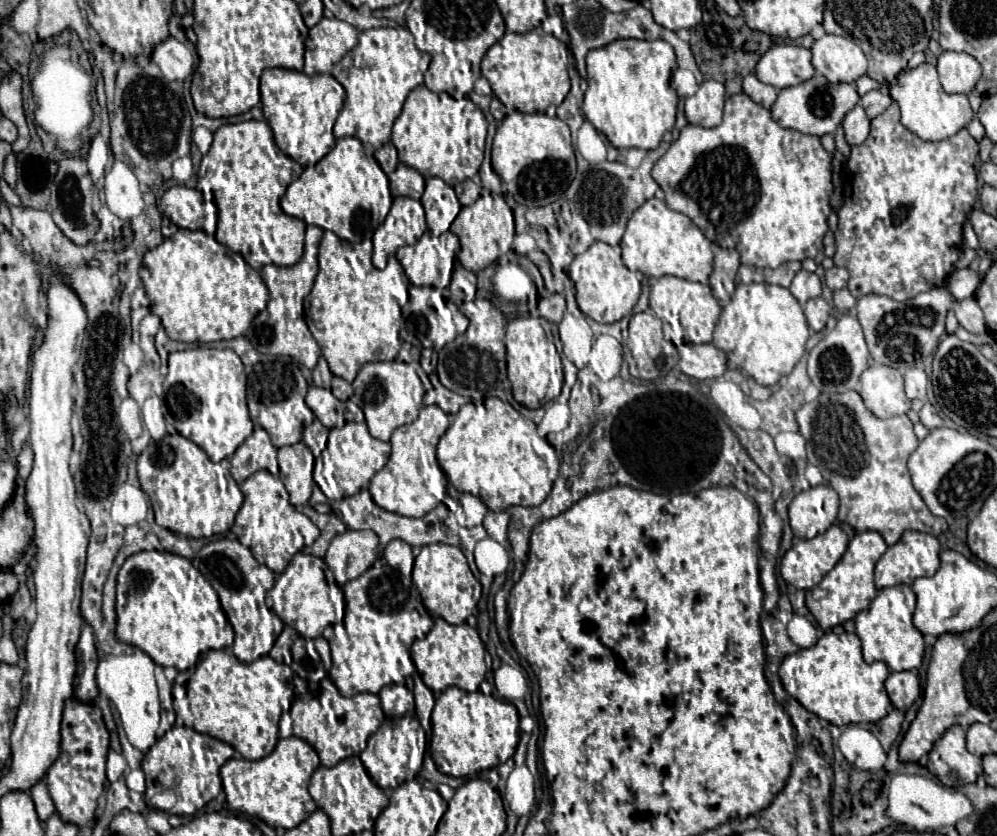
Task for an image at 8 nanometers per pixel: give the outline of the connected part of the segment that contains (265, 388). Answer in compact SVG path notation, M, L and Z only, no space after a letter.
M275 358L259 366L259 374L254 372L247 379L247 406L254 425L263 426L271 436L275 448L297 444L303 436L303 428L315 420L311 408L305 404L307 380L303 378L299 364L293 360Z

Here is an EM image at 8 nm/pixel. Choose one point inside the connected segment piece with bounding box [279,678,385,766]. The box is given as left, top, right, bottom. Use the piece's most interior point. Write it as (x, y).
(337, 727)

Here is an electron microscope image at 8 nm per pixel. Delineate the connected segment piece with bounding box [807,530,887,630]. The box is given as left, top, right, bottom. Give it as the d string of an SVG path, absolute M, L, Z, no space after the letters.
M857 532L849 542L847 552L835 564L835 568L815 588L807 590L807 608L823 630L853 620L861 610L869 608L871 600L877 596L877 588L873 584L873 570L885 550L887 544L879 532Z

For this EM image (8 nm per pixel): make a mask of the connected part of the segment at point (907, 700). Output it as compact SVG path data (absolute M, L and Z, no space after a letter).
M891 672L885 680L885 690L897 710L909 708L921 696L919 678L915 672Z

